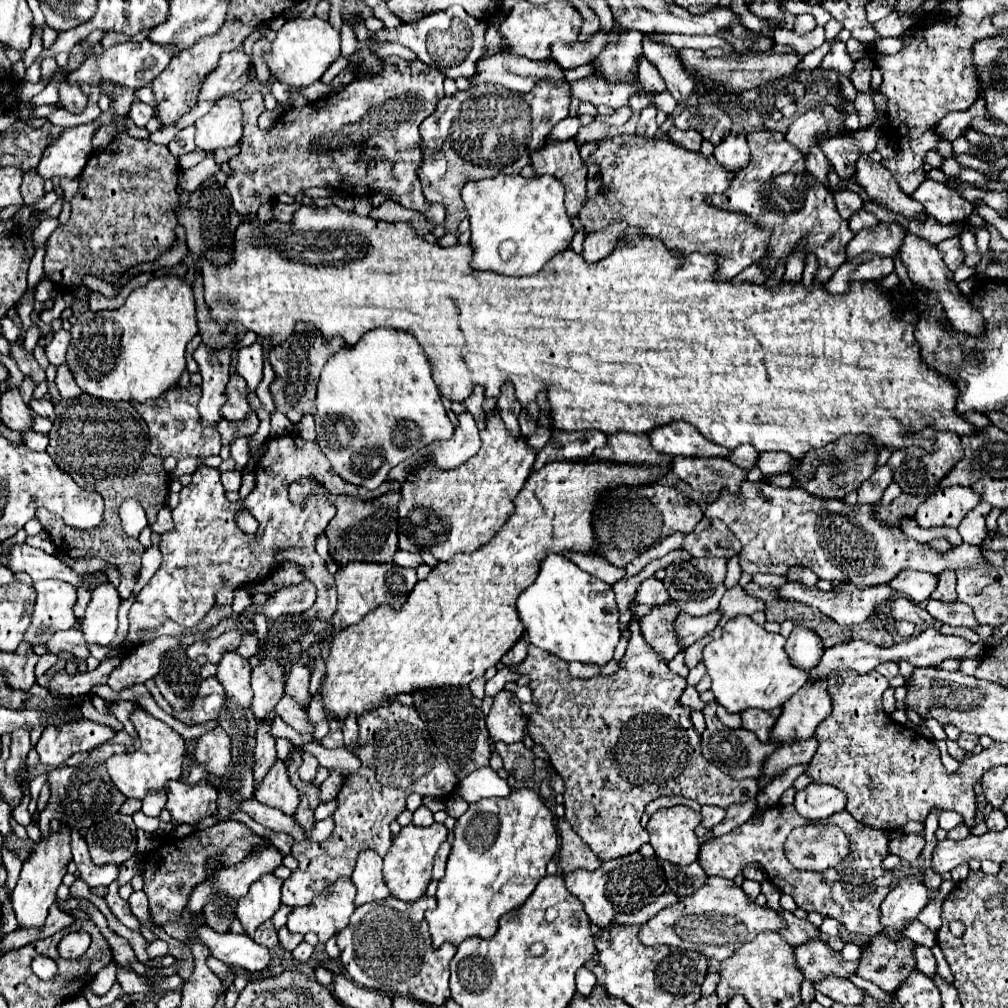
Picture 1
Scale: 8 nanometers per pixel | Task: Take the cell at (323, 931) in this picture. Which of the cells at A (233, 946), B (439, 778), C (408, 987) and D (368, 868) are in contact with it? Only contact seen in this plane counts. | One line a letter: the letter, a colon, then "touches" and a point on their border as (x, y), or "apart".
A: apart
B: touches (331, 885)
C: touches (348, 923)
D: touches (355, 889)

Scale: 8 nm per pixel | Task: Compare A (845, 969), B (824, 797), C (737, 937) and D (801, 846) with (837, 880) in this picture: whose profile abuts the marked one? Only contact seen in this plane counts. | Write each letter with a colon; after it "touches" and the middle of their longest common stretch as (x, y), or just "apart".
A: apart
B: touches (799, 813)
C: touches (721, 876)
D: touches (804, 869)

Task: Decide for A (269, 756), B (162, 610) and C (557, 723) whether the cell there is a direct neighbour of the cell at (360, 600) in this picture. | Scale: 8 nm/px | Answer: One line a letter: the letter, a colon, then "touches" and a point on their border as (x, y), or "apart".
A: apart
B: touches (336, 599)
C: apart

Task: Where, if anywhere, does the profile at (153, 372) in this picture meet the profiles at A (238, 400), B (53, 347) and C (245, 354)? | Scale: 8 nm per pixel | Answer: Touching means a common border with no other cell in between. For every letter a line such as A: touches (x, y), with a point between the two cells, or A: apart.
A: apart
B: touches (68, 344)
C: apart

